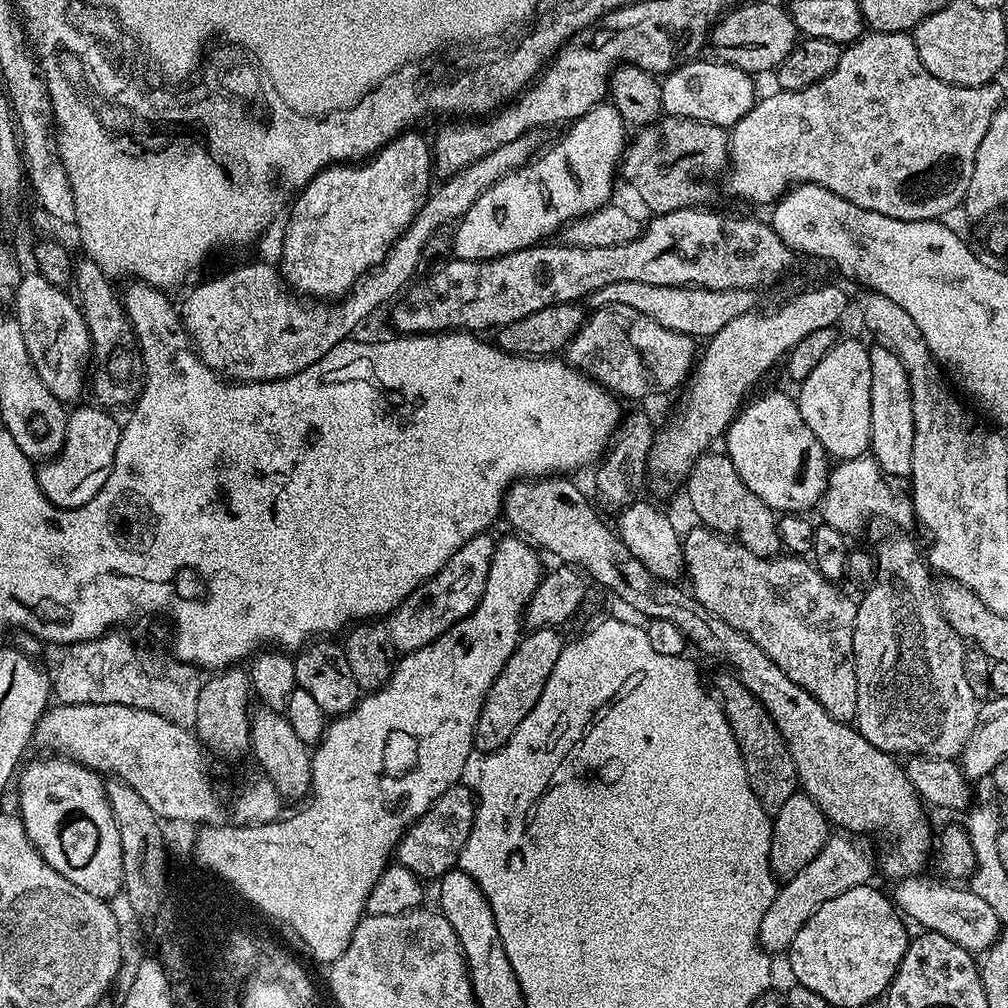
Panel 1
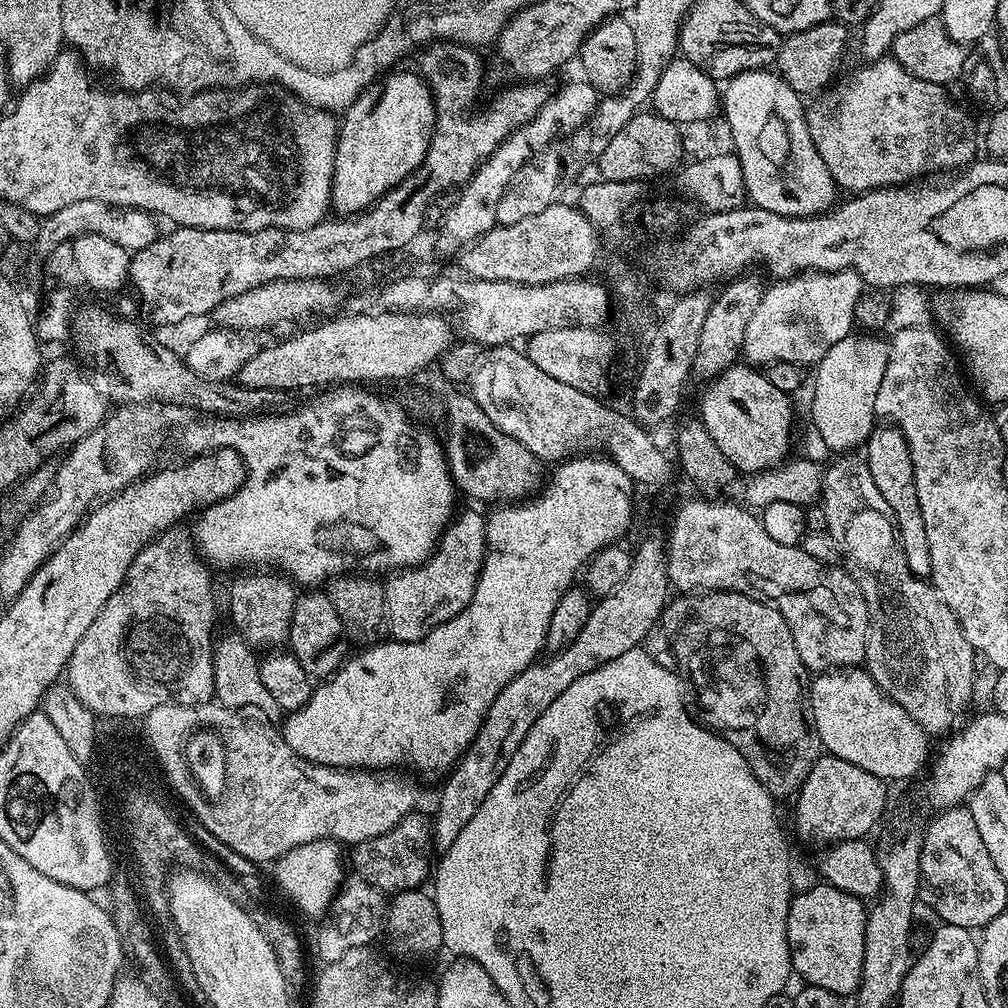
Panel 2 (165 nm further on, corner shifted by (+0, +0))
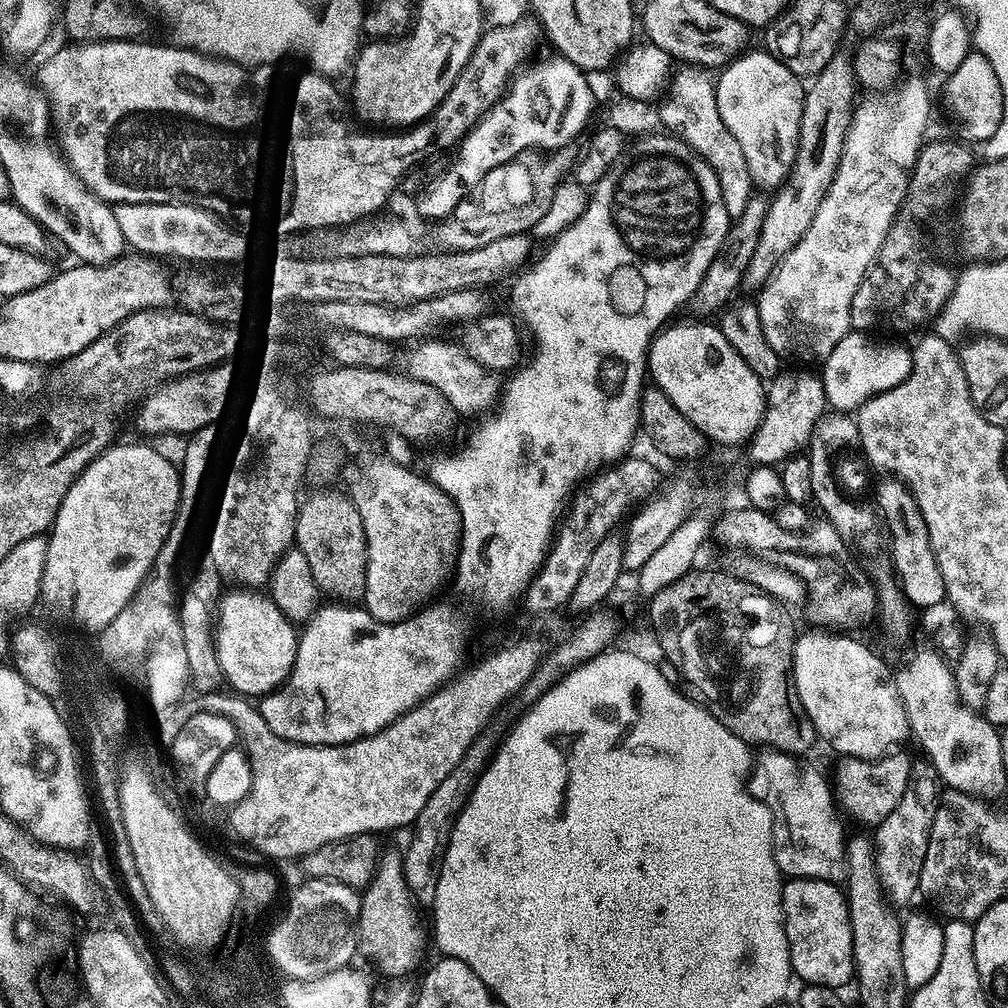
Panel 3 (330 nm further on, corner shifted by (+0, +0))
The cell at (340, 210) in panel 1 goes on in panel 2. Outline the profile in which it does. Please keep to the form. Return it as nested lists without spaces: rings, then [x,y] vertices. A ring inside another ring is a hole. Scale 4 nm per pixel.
[[[392,70],[375,84],[369,84],[352,105],[343,113],[336,133],[336,157],[332,175],[332,208],[340,214],[359,214],[372,207],[394,186],[424,163],[436,125],[436,107],[432,92],[424,77],[412,72]]]

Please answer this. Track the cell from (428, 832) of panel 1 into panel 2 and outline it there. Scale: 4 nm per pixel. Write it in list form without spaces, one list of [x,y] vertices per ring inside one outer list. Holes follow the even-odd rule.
[[[414,811],[406,818],[402,818],[402,822],[386,830],[386,834],[378,834],[378,838],[366,838],[361,844],[355,845],[351,849],[351,871],[366,878],[366,882],[370,882],[385,894],[419,889],[427,876],[429,879],[434,868],[432,825],[420,815],[419,811]]]

